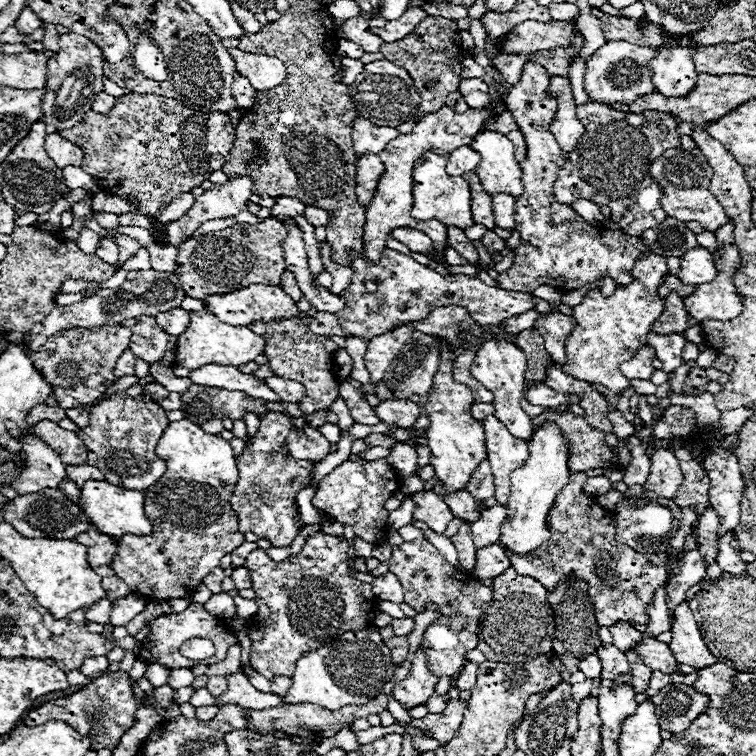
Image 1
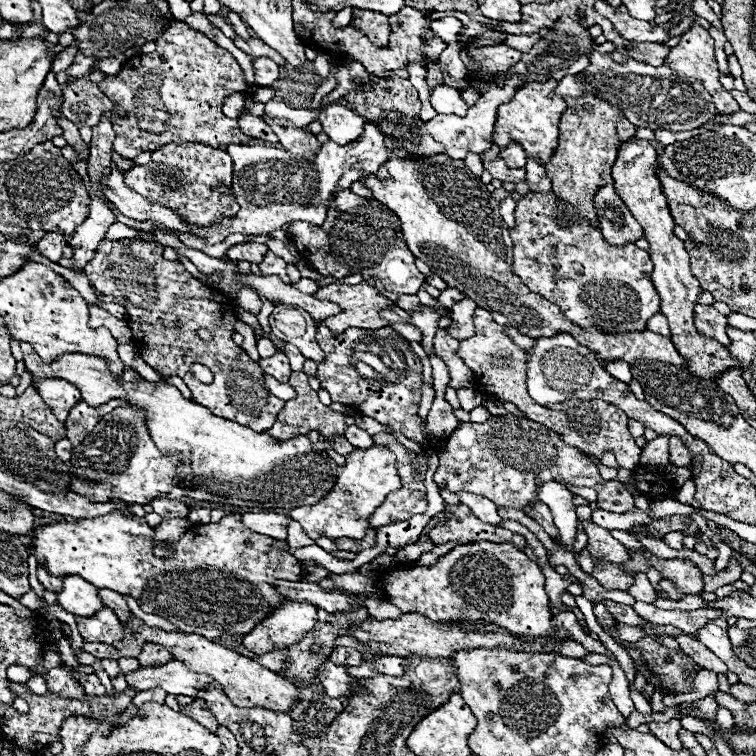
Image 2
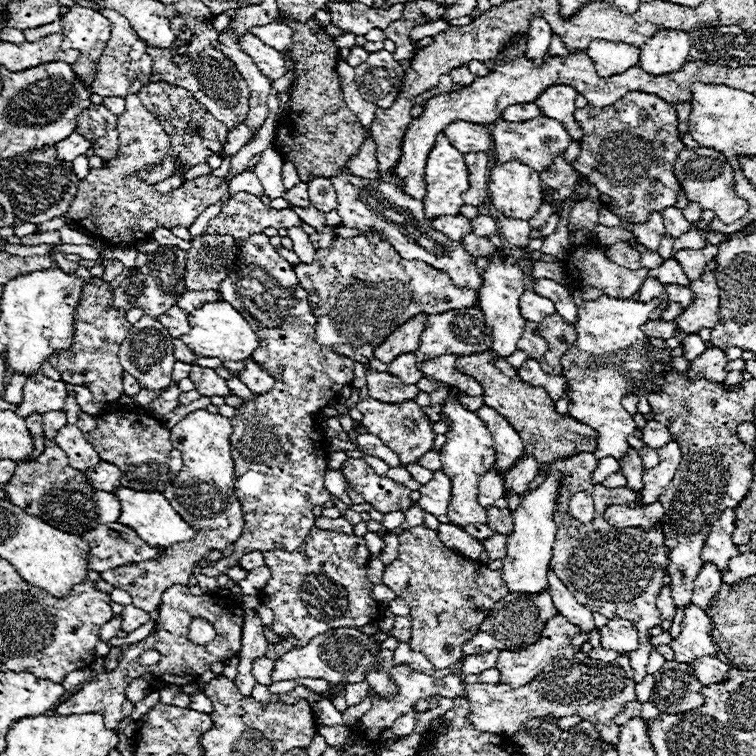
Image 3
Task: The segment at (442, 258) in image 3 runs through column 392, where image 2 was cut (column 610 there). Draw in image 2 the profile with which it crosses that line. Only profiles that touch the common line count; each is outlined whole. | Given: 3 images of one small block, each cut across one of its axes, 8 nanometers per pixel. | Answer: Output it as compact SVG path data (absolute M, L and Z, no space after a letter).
M614 184L602 186L594 196L594 206L600 220L600 230L610 246L626 246L644 238L642 226L614 192Z

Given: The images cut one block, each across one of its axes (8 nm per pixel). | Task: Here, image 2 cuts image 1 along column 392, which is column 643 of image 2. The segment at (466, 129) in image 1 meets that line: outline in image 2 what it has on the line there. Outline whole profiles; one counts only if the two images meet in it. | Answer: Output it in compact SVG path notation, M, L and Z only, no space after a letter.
M628 138L622 148L618 148L616 162L612 166L612 178L616 194L624 200L628 210L634 214L634 218L640 222L640 226L646 232L646 240L650 242L650 258L654 262L652 270L652 282L660 296L660 312L668 318L670 330L672 330L672 342L680 356L686 360L686 370L700 378L718 378L730 368L742 368L738 358L732 358L728 348L718 344L718 340L708 338L700 334L694 326L692 308L702 296L700 282L692 276L690 264L688 264L688 252L684 248L684 242L674 236L674 220L668 210L666 196L662 192L662 184L658 182L658 168L660 160L654 150L654 146L648 140Z

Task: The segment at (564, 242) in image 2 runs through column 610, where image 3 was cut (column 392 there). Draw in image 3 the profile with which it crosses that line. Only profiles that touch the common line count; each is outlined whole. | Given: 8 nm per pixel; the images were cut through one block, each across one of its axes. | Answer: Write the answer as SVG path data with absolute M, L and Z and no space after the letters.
M368 232L366 236L354 238L334 238L328 248L316 252L312 264L298 264L294 272L310 296L312 314L316 314L316 340L332 348L334 352L340 352L362 364L366 364L374 356L374 348L378 348L400 324L404 324L412 316L420 312L440 314L448 310L474 308L478 300L476 290L454 286L448 274L428 266L426 262L408 262L400 258L392 244L382 240L378 232Z

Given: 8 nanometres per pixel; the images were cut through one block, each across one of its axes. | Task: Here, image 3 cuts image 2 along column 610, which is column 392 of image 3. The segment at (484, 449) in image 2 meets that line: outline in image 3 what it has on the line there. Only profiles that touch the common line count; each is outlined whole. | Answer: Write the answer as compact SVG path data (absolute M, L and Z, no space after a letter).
M352 458L342 464L342 474L346 482L362 494L362 498L372 504L374 510L388 514L388 512L406 512L412 506L410 488L400 488L398 482L378 476L364 460Z

